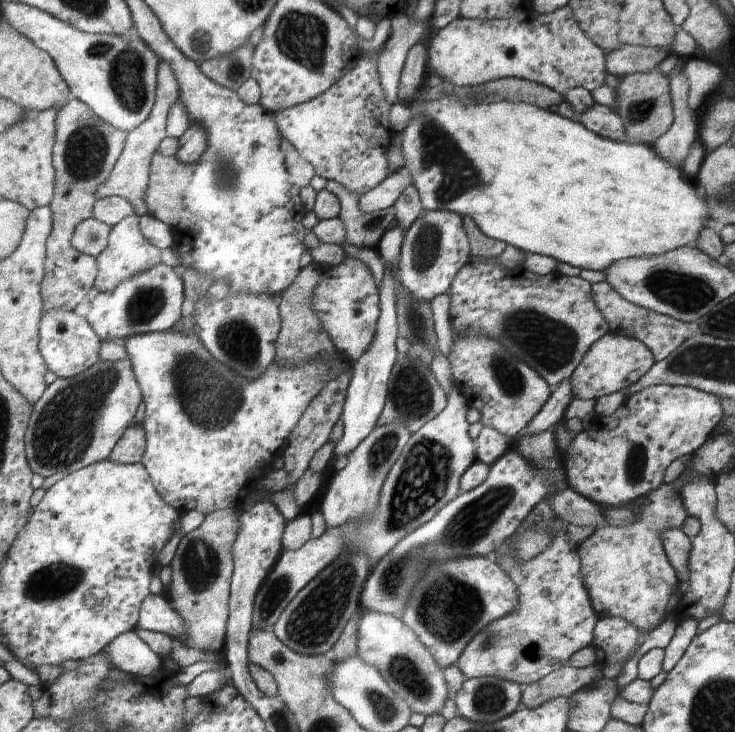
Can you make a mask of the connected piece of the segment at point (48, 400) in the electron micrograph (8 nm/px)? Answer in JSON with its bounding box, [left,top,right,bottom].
[26,359,142,479]

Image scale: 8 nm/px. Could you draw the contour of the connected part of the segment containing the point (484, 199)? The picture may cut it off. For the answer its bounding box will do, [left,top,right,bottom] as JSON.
[398,96,710,271]

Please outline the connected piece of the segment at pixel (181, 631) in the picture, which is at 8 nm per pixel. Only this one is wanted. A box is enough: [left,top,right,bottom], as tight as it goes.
[139,595,187,640]

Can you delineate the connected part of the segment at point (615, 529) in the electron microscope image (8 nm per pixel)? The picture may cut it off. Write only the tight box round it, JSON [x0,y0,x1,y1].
[578,483,688,636]

